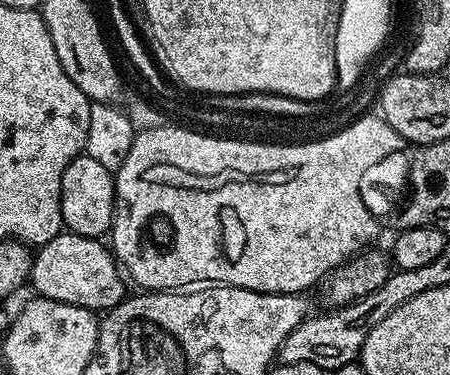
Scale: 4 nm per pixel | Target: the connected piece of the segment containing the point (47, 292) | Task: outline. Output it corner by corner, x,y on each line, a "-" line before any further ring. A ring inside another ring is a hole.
68,229
38,248
31,261
29,287
38,298
81,305
96,313
106,313
123,302
123,283
124,272
102,238
75,235

